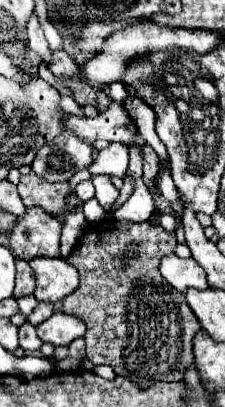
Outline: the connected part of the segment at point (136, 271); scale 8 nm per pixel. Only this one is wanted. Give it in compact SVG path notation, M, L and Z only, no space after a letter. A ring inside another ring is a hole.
M106 218L96 224L88 224L84 228L84 234L78 238L72 254L68 260L78 268L80 272L80 286L62 300L62 312L70 316L78 316L80 320L86 322L86 350L88 350L88 360L92 364L108 364L114 368L116 374L140 384L140 386L150 386L154 382L174 382L182 380L186 368L192 366L194 354L192 354L192 340L196 332L200 330L198 318L186 304L186 298L162 278L158 272L158 264L164 256L172 254L176 246L176 236L168 234L160 226L152 226L150 222L118 222L112 218ZM128 244L140 244L140 254L132 260L128 268L120 272L118 259L122 259L122 254Z

